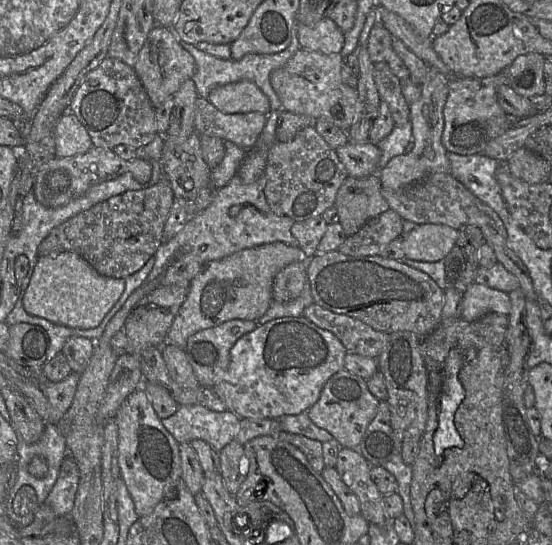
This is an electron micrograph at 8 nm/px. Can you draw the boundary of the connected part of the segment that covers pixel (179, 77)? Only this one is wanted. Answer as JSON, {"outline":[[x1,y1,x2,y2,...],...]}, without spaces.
{"outline":[[155,26,141,48,133,69,151,103,157,108,168,97,173,96,183,82,193,77,195,61,193,56,176,40,173,26,172,28]]}

